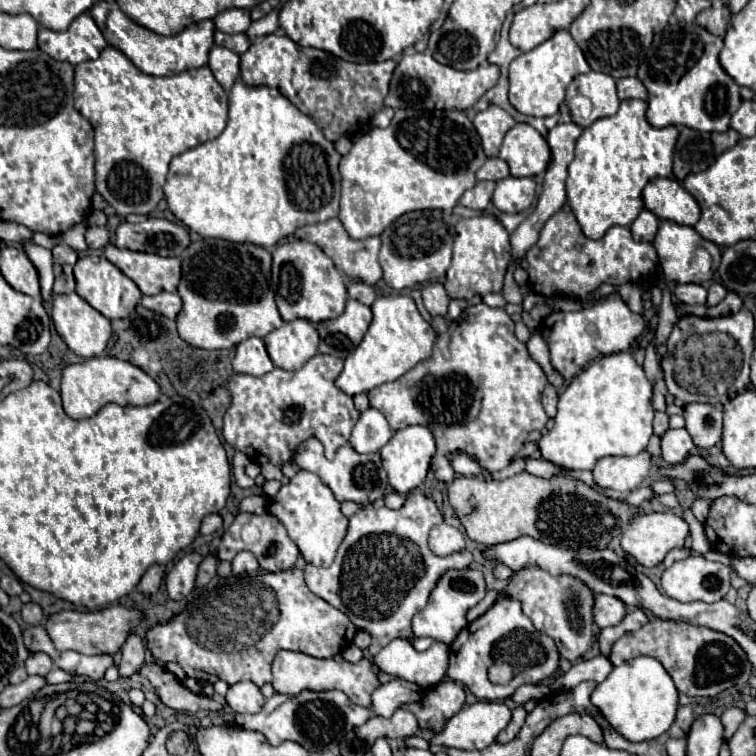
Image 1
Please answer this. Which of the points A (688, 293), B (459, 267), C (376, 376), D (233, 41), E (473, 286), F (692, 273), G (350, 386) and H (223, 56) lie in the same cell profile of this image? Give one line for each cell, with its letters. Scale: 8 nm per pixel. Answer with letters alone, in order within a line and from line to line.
A
B E
C G
D
F
H

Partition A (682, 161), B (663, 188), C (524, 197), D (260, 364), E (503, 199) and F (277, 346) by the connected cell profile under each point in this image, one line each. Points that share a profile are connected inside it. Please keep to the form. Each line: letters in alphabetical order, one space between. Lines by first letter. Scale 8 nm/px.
A
B
C E
D
F

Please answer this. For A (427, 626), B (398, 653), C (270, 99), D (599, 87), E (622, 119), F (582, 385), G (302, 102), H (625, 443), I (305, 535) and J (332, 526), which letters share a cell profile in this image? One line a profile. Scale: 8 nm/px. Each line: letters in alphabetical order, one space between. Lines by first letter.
A
B
C
D
E
F H
G
I J

